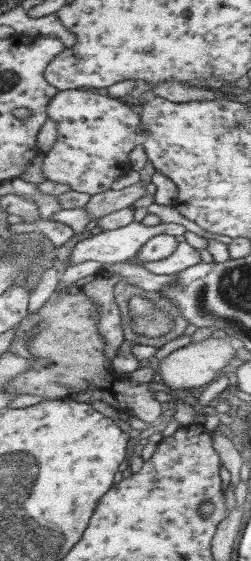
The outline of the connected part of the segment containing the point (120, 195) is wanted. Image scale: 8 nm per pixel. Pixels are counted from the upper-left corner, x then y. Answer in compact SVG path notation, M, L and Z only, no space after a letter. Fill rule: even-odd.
M140 181L122 190L110 190L93 196L87 205L87 211L91 213L91 219L101 219L115 211L129 208L134 201L149 195L146 184Z

